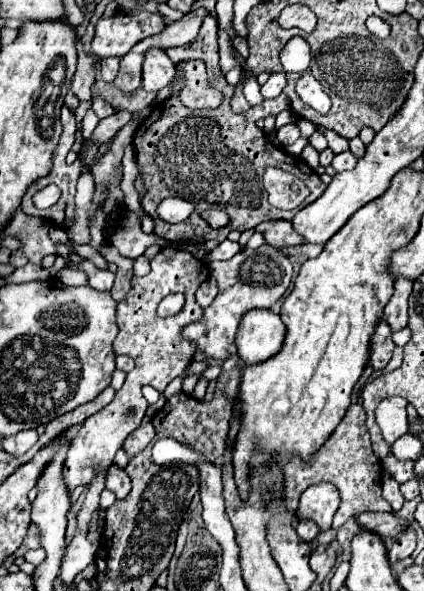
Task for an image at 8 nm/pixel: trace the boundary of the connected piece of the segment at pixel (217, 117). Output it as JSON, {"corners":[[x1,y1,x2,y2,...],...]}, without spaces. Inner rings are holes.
{"corners":[[207,16,203,20,203,26,197,34,197,38,181,48,167,50,167,56,179,64,191,58,199,58,207,62,207,76,209,84,223,92,223,104,215,110,189,110,181,104,181,100,171,96,169,100,155,104,153,112,141,122,133,136,135,146,135,158,143,174,143,186,145,196,141,198,143,210,151,218,159,218,157,206,161,200,169,196,179,196,183,200,189,200,195,204,195,210,191,216,183,222,169,224,161,220,161,226,155,228,155,232,167,240,217,240,223,242,231,228,245,230,255,228,257,224,265,220,285,218,291,220,295,212,283,212,269,204,263,190,263,172,267,166,275,166,281,170,291,170,291,174,299,176,307,188,311,190,305,204,311,204,317,200,323,190,327,188,323,180,299,158,289,156,287,152,273,146,263,130,255,126,257,118,265,118,269,114,279,114,283,108,287,108,289,98,285,94,279,94,275,100,263,100,263,104,257,104,249,108,245,114,233,114,229,108,229,98,233,94,233,86,225,82,225,76,219,70,219,52,217,52,217,20],[207,210,223,210,229,214,229,224,223,228,211,228,199,214]]}

